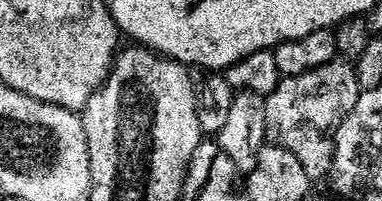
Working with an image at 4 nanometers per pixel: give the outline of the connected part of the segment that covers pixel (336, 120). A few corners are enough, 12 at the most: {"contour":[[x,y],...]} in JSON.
{"contour":[[354,64],[283,77],[266,140],[326,178],[360,92]]}

